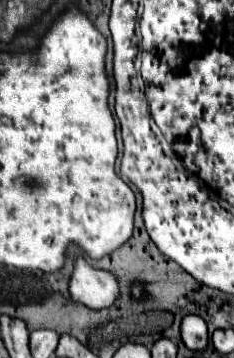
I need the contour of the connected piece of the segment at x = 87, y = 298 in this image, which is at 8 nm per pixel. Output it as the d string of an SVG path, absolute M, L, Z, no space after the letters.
M77 257L73 263L73 275L69 279L69 293L75 303L89 309L107 309L119 297L119 281L111 271L91 267L85 257Z

